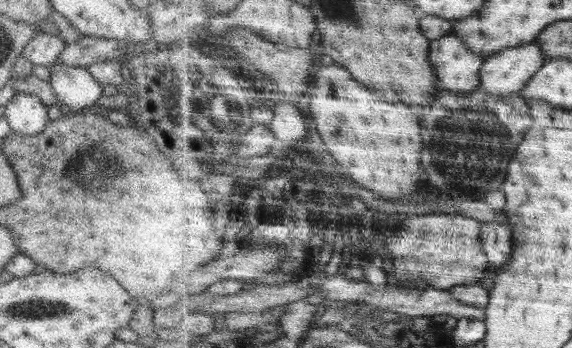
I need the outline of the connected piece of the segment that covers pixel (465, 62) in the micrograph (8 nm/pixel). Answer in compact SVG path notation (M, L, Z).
M456 34L432 40L430 60L437 68L441 88L468 94L482 85L482 68L488 58L474 51Z

